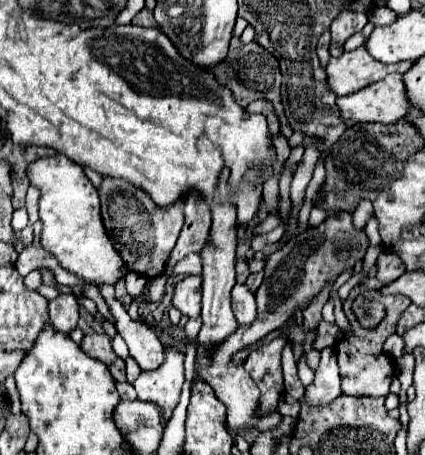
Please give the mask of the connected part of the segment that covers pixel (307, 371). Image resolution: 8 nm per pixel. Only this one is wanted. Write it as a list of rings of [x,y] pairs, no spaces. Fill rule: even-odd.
[[[305,355],[297,363],[297,370],[298,376],[305,387],[312,383],[315,372],[307,365]]]

